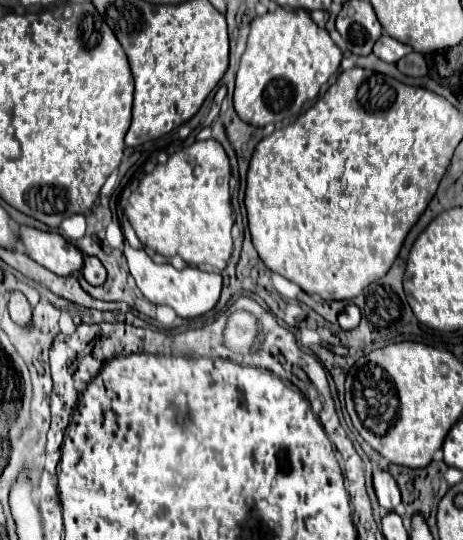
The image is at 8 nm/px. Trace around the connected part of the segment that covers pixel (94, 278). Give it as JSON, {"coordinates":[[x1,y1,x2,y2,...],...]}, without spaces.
{"coordinates":[[87,256,85,258,85,266,83,266,83,276,91,286,101,286,107,280,107,272,103,268,103,264,99,262,99,258,95,256]]}

